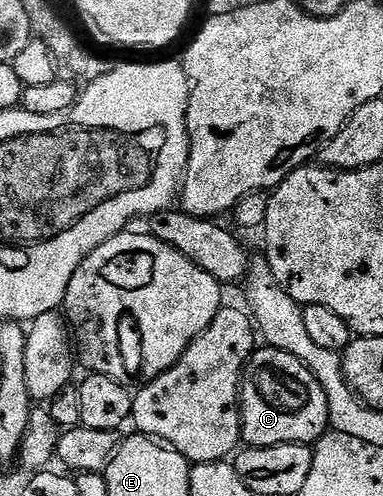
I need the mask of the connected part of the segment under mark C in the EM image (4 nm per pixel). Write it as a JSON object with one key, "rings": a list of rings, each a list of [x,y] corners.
{"rings":[[[269,346],[259,347],[250,356],[250,360],[242,373],[240,389],[240,407],[242,410],[241,443],[246,448],[271,448],[281,444],[315,445],[321,436],[325,436],[330,428],[328,414],[328,398],[324,398],[324,390],[318,379],[292,354],[284,350],[276,350]]]}

